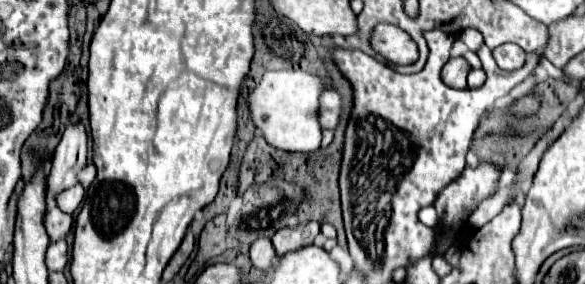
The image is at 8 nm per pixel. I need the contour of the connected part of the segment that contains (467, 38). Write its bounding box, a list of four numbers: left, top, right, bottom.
[459,28,483,52]

